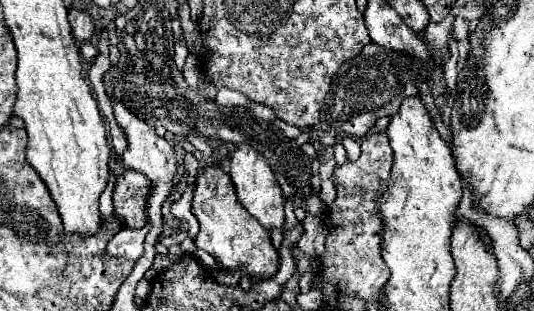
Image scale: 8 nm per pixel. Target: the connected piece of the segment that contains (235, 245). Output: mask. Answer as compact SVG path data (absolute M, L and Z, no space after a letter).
M203 167L197 173L193 189L193 215L197 217L201 229L195 237L195 245L209 255L225 269L241 269L255 279L267 279L277 273L279 255L271 243L269 231L249 215L249 211L239 203L235 195L235 185L231 177L221 167Z

